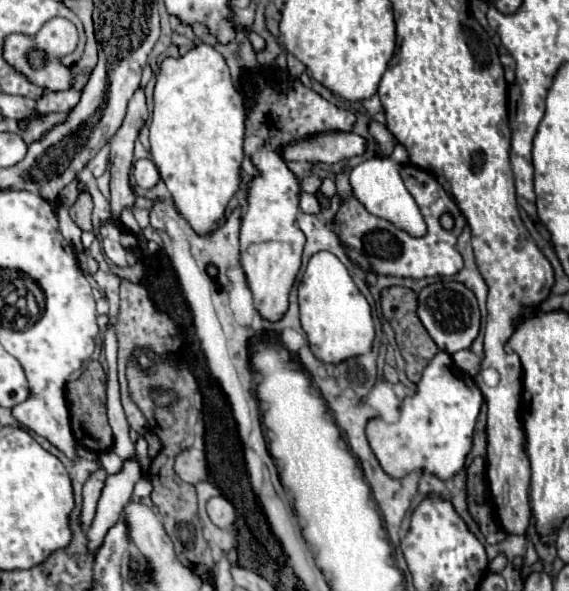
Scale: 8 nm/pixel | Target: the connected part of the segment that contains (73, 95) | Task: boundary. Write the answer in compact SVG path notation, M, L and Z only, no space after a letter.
M45 89L43 95L37 99L35 113L51 115L51 113L63 113L71 109L79 101L79 91L69 89L67 93L51 93L51 89Z

